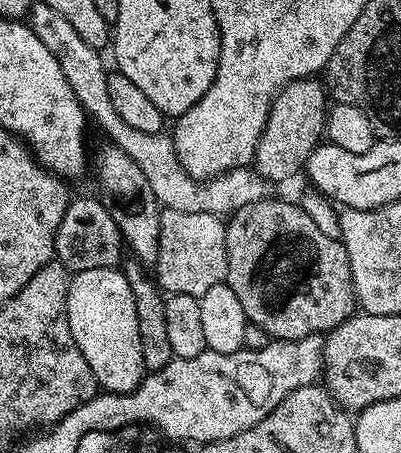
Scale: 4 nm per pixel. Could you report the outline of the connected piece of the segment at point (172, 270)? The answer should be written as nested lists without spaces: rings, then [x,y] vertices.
[[[163,210],[156,264],[156,282],[163,292],[201,297],[212,285],[225,283],[227,269],[226,223],[219,216]]]

